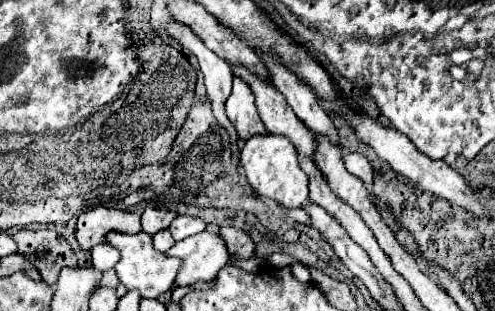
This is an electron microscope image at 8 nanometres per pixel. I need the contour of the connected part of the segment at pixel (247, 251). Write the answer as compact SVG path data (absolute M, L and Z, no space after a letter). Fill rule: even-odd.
M221 227L219 235L223 237L227 249L231 255L237 255L241 259L249 259L255 251L255 243L251 241L251 237L247 233L243 233L243 229L235 229L235 227Z

